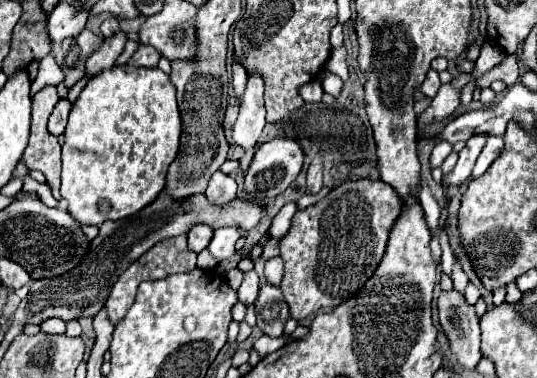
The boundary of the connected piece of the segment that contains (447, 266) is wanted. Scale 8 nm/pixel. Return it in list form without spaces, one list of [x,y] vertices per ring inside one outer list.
[[[441,231],[441,249],[443,249],[443,257],[441,257],[441,271],[443,271],[447,277],[451,277],[451,271],[453,271],[453,253],[451,253],[449,245],[447,245],[447,237],[445,237],[443,231]]]

